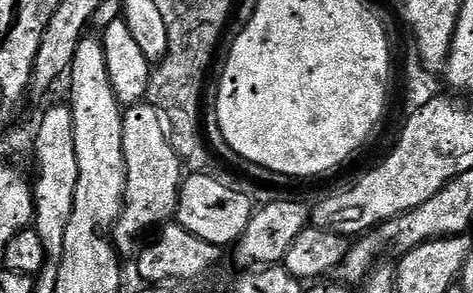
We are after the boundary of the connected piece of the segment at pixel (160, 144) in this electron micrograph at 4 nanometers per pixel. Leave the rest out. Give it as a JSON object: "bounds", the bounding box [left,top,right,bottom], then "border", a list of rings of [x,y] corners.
{"bounds":[112,102,182,258],"border":[[[147,102],[131,105],[124,112],[122,146],[128,167],[126,190],[124,208],[116,220],[116,227],[112,230],[112,242],[121,257],[132,258],[142,247],[142,241],[145,239],[144,232],[151,233],[175,217],[182,183],[182,165],[180,155],[172,148],[160,111]]]}

